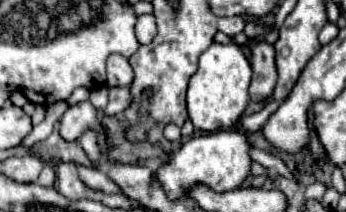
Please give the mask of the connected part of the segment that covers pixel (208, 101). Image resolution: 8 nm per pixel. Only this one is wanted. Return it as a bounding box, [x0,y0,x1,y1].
[188,42,252,132]

